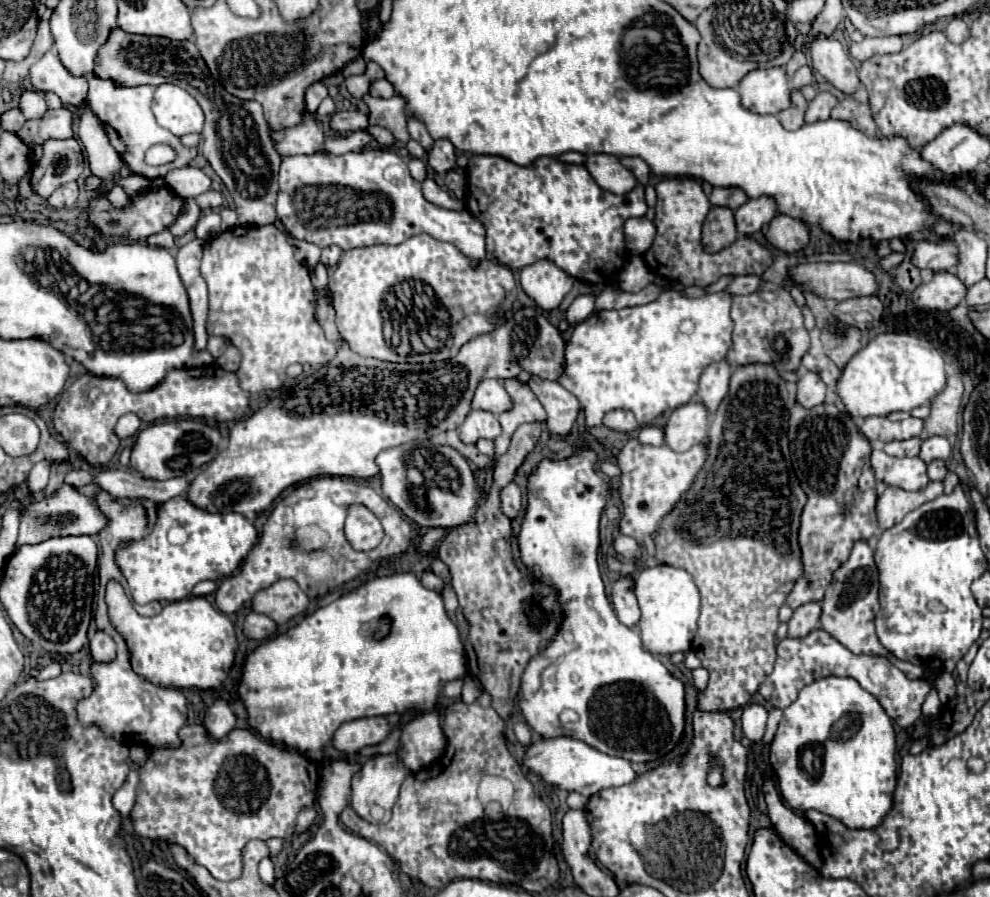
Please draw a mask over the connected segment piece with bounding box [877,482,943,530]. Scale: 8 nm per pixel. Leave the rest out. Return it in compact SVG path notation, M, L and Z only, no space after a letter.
M929 482L925 488L915 492L889 486L883 492L883 496L879 496L877 500L877 518L879 518L881 530L891 528L899 520L903 520L907 512L923 506L929 500L935 500L941 494L943 494L943 482Z

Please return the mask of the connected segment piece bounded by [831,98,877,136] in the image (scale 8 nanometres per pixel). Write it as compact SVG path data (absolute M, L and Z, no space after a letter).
M845 98L837 102L837 106L831 112L831 118L847 120L849 124L855 124L855 128L859 128L861 132L867 132L867 136L877 136L877 126L873 122L869 104L857 102L855 98Z

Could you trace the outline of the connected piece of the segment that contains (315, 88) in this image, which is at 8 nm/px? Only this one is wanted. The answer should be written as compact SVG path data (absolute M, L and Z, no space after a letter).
M321 82L311 84L311 86L307 88L307 92L305 92L305 104L307 104L307 112L311 112L311 114L313 114L325 96L327 96L327 88L325 88Z

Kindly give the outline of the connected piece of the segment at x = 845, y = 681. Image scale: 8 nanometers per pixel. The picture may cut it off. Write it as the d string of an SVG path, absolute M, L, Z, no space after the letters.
M821 678L805 686L797 700L783 710L777 734L771 742L769 762L779 778L781 798L793 810L819 810L841 820L847 828L877 828L893 808L893 790L897 782L895 730L875 696L859 686L853 678Z

